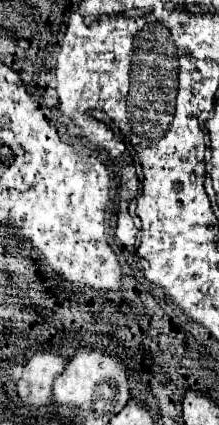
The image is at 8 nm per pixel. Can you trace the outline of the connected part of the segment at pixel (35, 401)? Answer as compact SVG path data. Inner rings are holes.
M37 352L23 368L17 380L19 400L27 406L41 408L51 398L51 384L63 372L65 362L57 352Z

